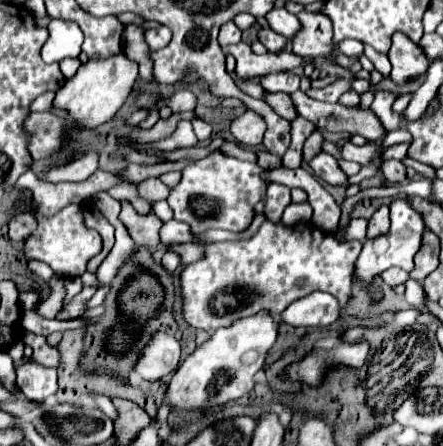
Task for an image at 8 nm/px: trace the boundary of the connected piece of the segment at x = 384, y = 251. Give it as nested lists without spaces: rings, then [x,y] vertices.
[[[395,200],[391,202],[391,230],[387,232],[387,236],[379,236],[375,240],[365,240],[361,254],[355,260],[355,270],[353,270],[353,278],[357,278],[363,286],[373,284],[373,280],[387,268],[397,266],[405,272],[411,272],[413,268],[413,256],[421,246],[421,236],[423,236],[425,224],[423,218],[407,204],[407,200]]]

